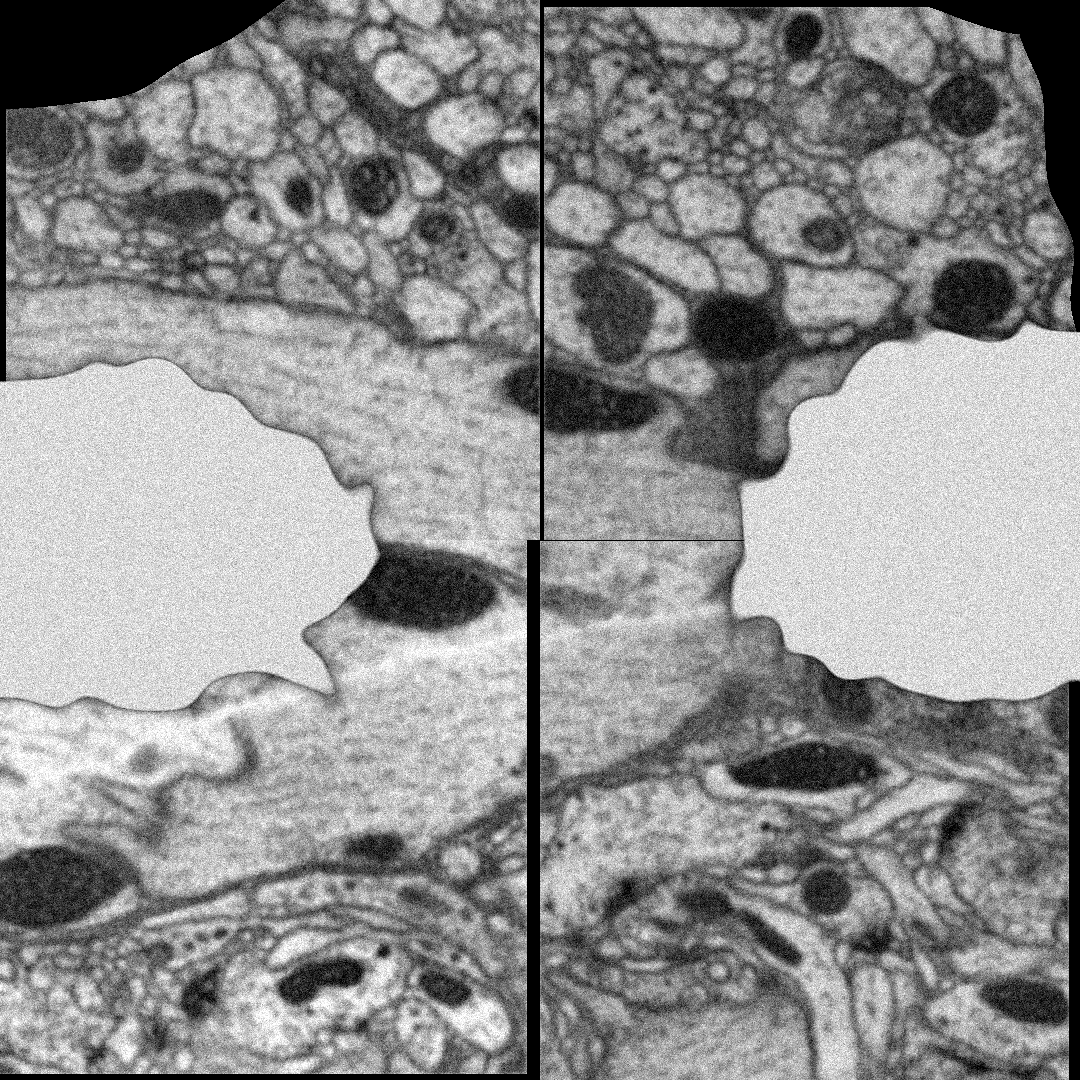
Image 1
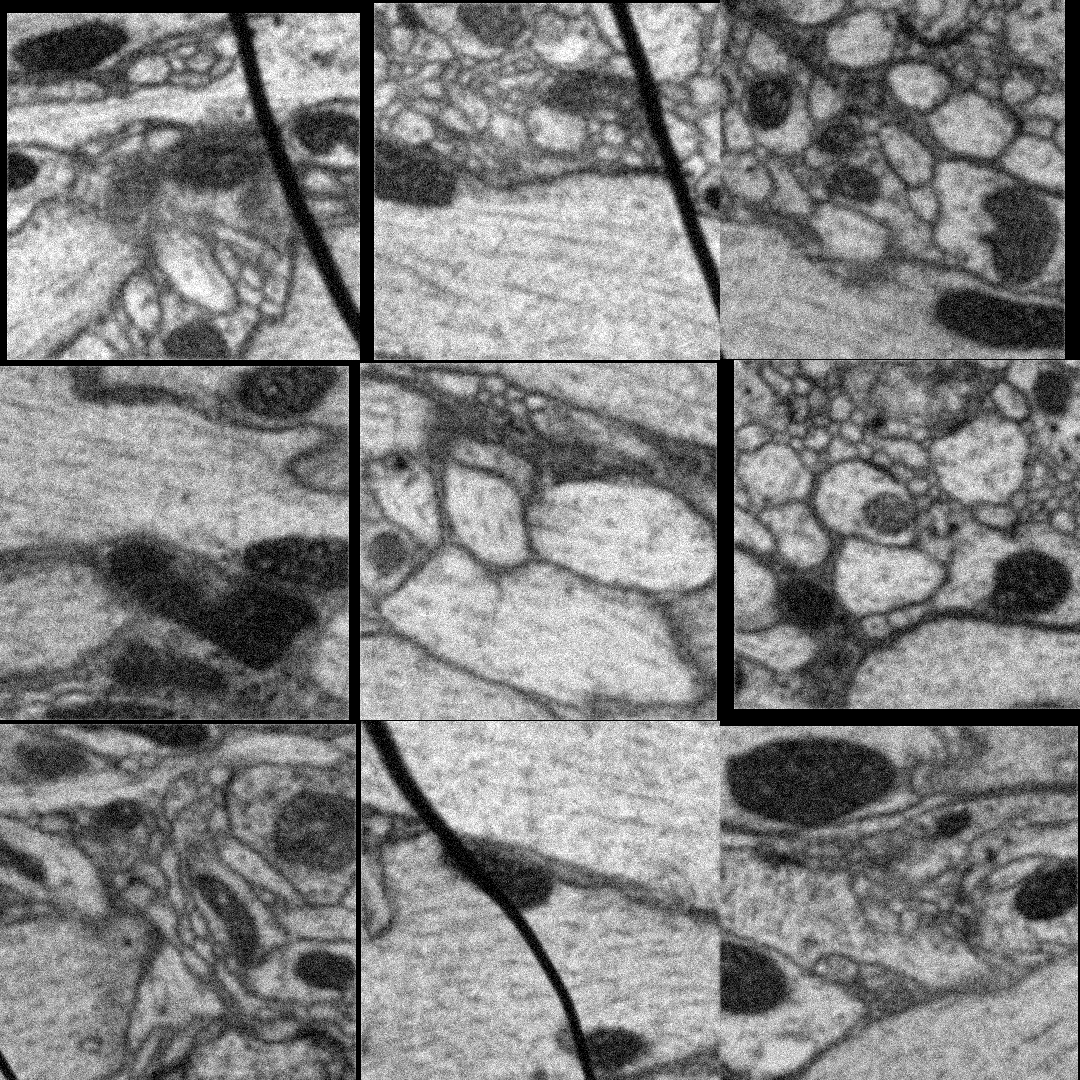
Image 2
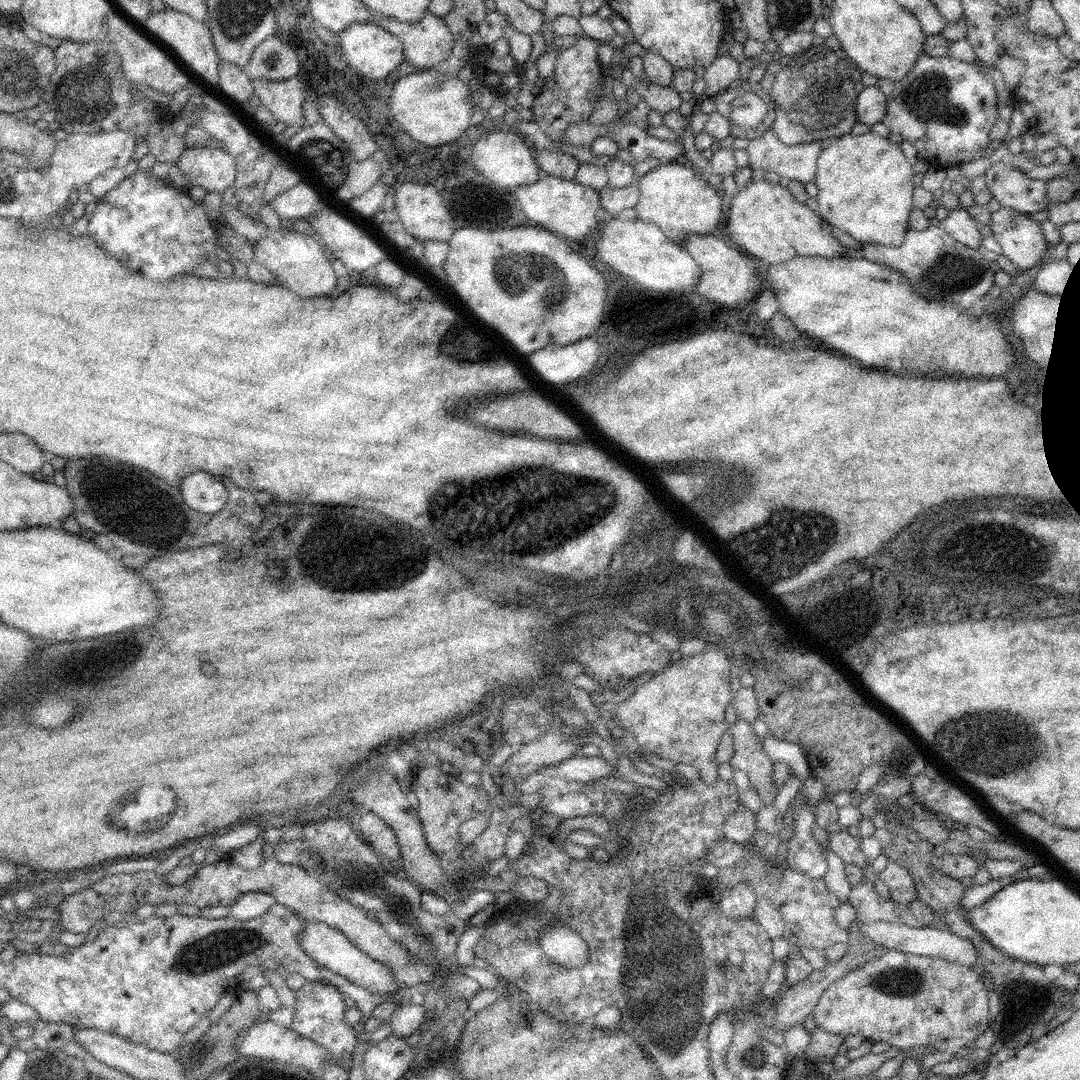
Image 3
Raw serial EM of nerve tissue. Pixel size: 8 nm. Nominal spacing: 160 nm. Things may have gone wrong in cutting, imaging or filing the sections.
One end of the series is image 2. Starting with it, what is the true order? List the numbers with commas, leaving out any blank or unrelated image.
2, 1, 3

